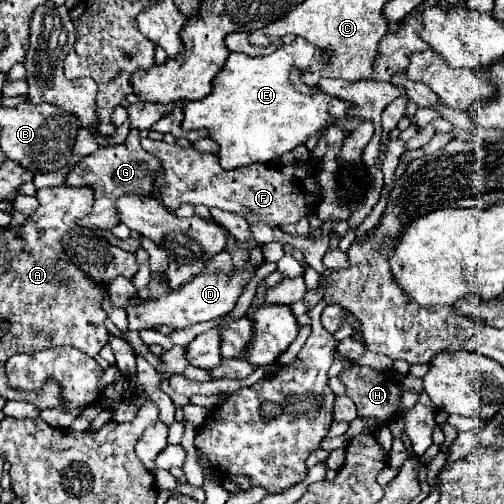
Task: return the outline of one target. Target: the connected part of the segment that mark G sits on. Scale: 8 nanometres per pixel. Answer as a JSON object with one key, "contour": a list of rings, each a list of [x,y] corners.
{"contour":[[[130,130],[124,144],[114,146],[100,146],[94,154],[84,156],[74,172],[68,176],[68,186],[90,186],[94,190],[94,208],[88,216],[80,220],[80,226],[86,228],[98,228],[98,230],[112,230],[116,224],[120,224],[120,218],[116,216],[116,198],[120,196],[152,196],[154,194],[154,182],[162,172],[160,160],[156,156],[150,156],[150,152],[144,152],[140,146],[140,130]]]}

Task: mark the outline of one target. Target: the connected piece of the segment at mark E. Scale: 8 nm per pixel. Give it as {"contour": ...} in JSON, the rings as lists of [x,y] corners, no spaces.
{"contour":[[[296,38],[292,44],[280,46],[274,54],[252,58],[244,54],[230,54],[226,60],[226,66],[218,72],[218,76],[212,80],[212,94],[208,94],[202,100],[186,102],[184,104],[184,122],[182,128],[208,128],[210,138],[220,144],[220,164],[224,170],[234,170],[240,166],[250,166],[254,162],[270,162],[274,156],[282,156],[284,152],[294,150],[300,144],[306,144],[308,138],[316,136],[320,138],[326,128],[334,126],[338,118],[346,118],[356,104],[348,100],[340,100],[334,96],[328,96],[326,92],[316,90],[314,94],[302,94],[290,84],[292,72],[306,74],[308,72],[320,72],[328,66],[326,60],[332,58],[330,50],[320,50],[314,44],[308,44],[304,38]]]}

